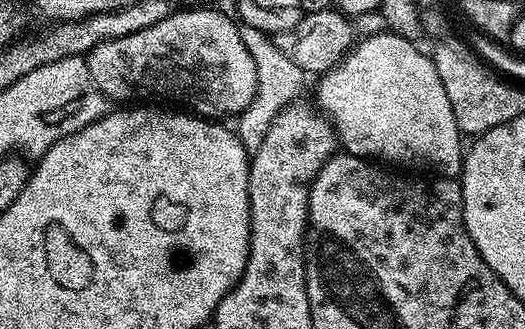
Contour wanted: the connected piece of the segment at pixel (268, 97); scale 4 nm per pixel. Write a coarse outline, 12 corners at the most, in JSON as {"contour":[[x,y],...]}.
{"contour":[[241,32],[256,60],[256,96],[237,115],[247,151],[301,95],[304,75],[271,35]]}

